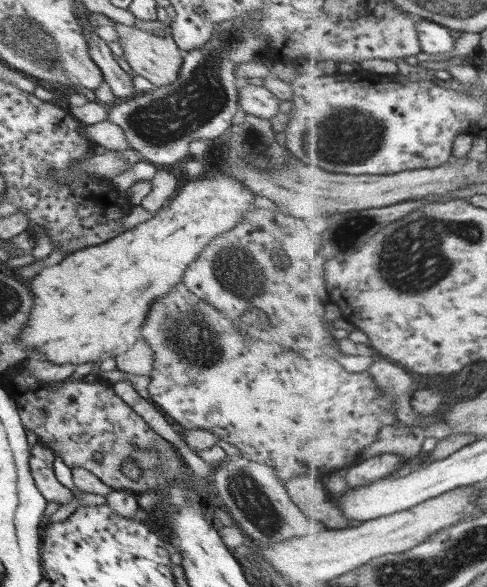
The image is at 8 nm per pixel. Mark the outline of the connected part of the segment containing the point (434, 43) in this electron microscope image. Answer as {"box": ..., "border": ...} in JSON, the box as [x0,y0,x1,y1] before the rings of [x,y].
{"box":[417,18,455,54],"border":[[[421,18],[417,26],[420,29],[420,39],[424,52],[431,54],[449,54],[455,50],[455,36],[450,28],[432,20]]]}

